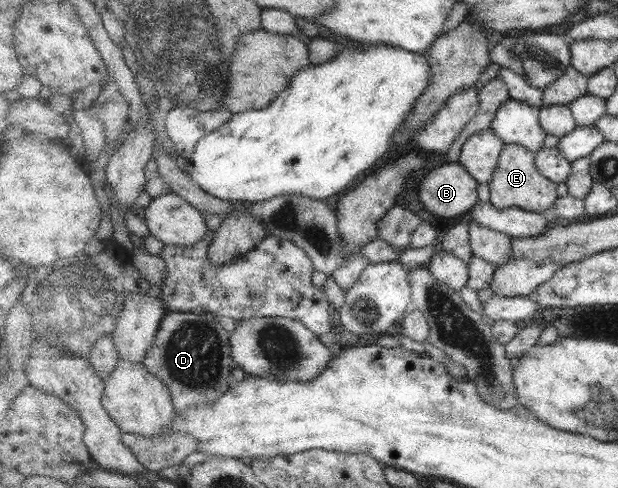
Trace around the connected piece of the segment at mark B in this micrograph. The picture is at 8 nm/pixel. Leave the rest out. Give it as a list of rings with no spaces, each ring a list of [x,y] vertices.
[[[445,163],[425,176],[419,198],[434,215],[445,218],[461,216],[479,202],[477,183],[462,164]]]

